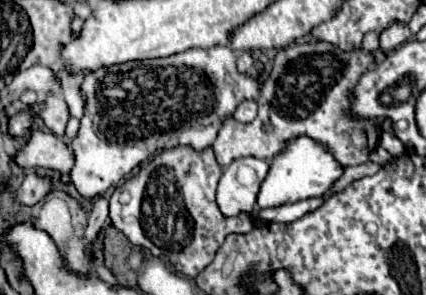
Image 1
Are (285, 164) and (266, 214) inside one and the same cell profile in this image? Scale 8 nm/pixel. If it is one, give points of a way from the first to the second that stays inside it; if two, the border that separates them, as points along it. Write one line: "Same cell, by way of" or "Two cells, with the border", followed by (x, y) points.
Two cells, with the border (257, 206), (259, 208), (277, 207), (281, 206), (281, 204), (299, 202), (299, 200), (306, 200), (307, 198), (322, 198), (323, 196), (328, 195)

